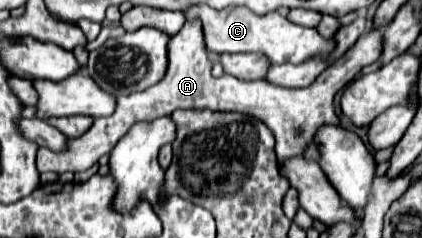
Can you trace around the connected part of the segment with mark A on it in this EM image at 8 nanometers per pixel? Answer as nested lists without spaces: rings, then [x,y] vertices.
[[[188,21],[172,39],[168,45],[168,71],[166,77],[148,87],[142,93],[130,93],[126,97],[116,97],[116,109],[108,117],[98,117],[94,119],[94,125],[76,139],[68,139],[68,149],[60,153],[52,153],[50,149],[40,147],[38,149],[38,171],[54,171],[58,175],[72,171],[84,171],[90,169],[102,155],[108,155],[114,145],[118,143],[120,137],[128,133],[128,129],[136,121],[154,121],[158,117],[170,115],[176,109],[212,109],[212,111],[240,111],[246,115],[256,115],[260,117],[270,131],[276,137],[276,155],[278,161],[284,161],[288,157],[304,153],[304,141],[308,137],[314,137],[316,129],[320,125],[340,125],[334,107],[332,107],[332,97],[344,89],[358,73],[362,67],[372,65],[380,57],[382,49],[382,29],[372,29],[366,31],[344,57],[334,61],[316,81],[308,87],[302,89],[286,89],[272,85],[268,81],[240,81],[230,75],[222,75],[214,79],[210,75],[210,61],[206,55],[204,47],[204,35],[202,35],[202,25],[200,21]]]

